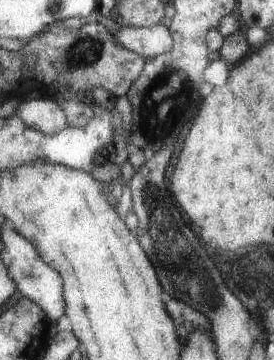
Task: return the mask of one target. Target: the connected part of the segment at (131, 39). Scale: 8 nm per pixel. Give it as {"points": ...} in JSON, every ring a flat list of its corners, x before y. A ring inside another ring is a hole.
{"points":[[161,24,153,27,121,26,111,33,117,45,140,53,147,60,173,47,170,26,165,27]]}

